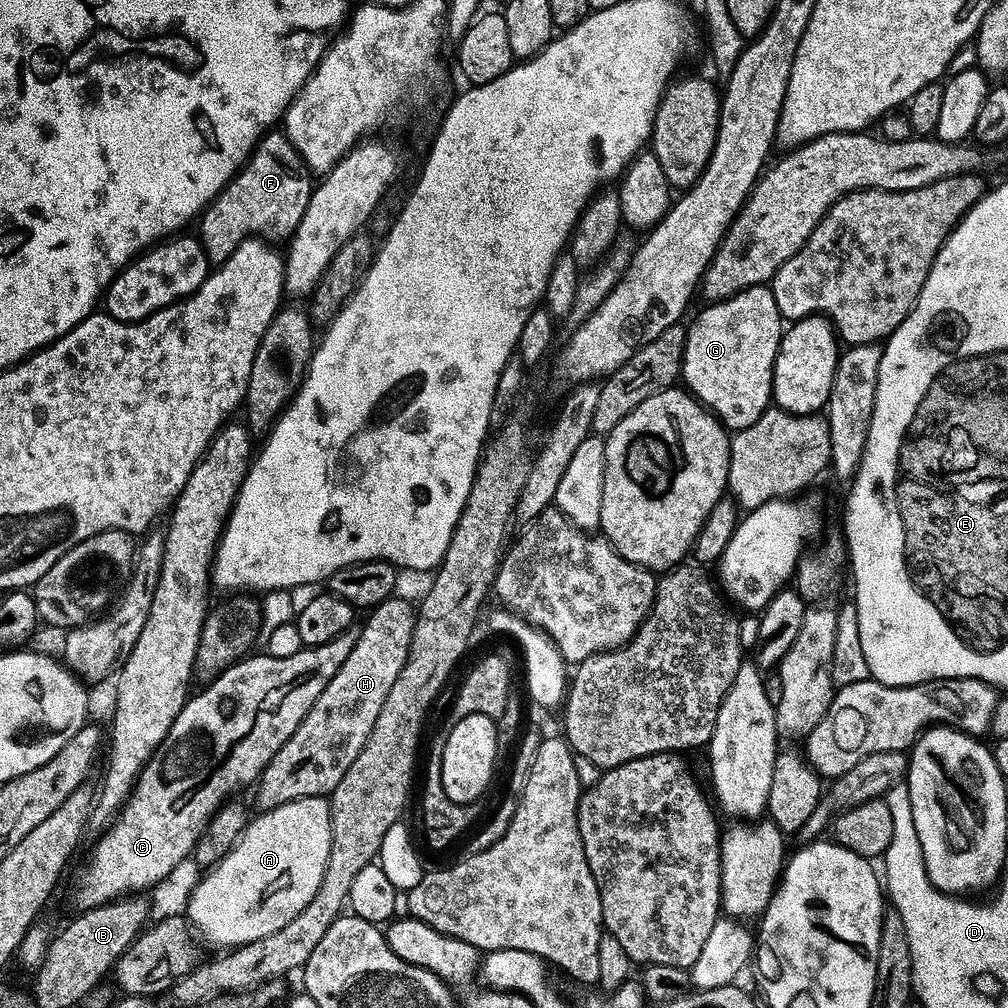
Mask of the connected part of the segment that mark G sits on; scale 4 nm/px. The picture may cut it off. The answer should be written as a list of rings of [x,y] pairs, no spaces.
[[[761,286],[759,288],[748,288],[745,292],[739,292],[737,296],[731,296],[729,300],[721,300],[708,306],[708,309],[693,322],[692,328],[687,329],[687,344],[685,346],[684,367],[682,380],[686,385],[687,391],[695,396],[725,428],[729,433],[735,434],[750,430],[750,426],[754,426],[759,420],[768,413],[769,408],[773,407],[774,397],[772,395],[772,383],[774,382],[774,369],[776,369],[776,359],[780,353],[780,344],[784,340],[786,331],[786,321],[780,315],[778,303],[775,301],[775,296],[772,293],[771,287]]]

